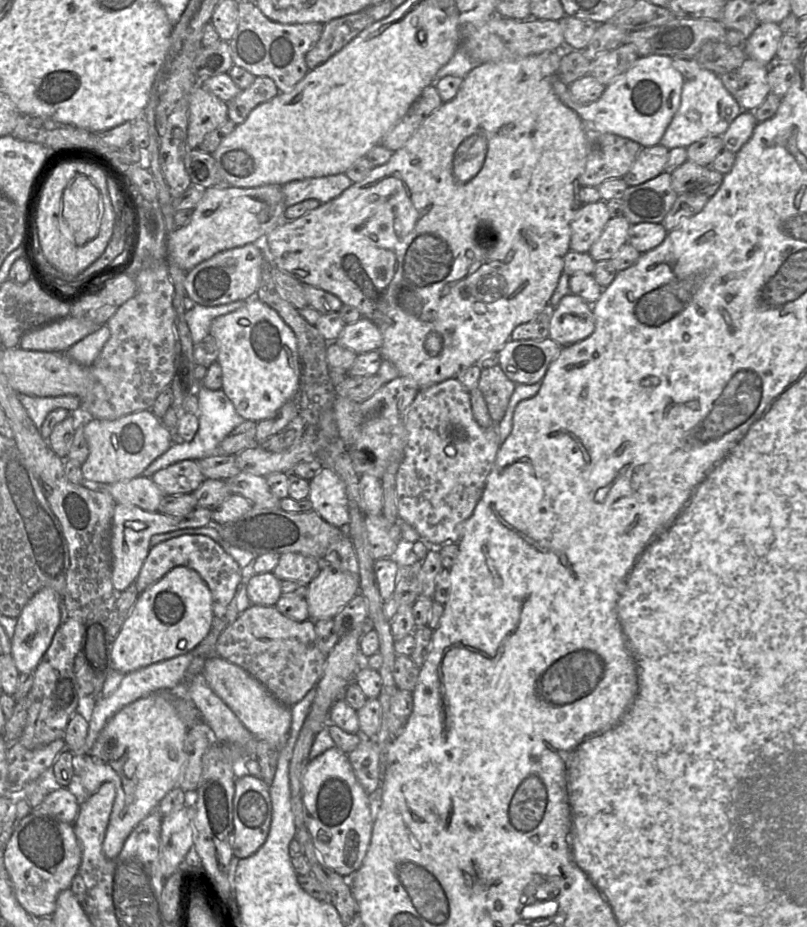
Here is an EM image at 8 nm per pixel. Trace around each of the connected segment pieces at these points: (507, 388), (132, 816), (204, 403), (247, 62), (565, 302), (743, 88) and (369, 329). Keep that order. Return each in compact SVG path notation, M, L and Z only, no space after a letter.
M499 364L481 369L478 388L482 392L490 417L496 428L504 417L515 385L505 375Z
M156 691L125 706L108 721L103 730L100 732L92 748L84 755L84 768L82 769L80 778L82 785L87 792L87 795L92 795L96 791L98 791L98 789L104 782L112 782L116 788L116 797L114 800L108 828L103 842L103 853L108 859L114 859L120 854L125 841L132 833L132 831L135 829L135 827L142 820L144 820L151 812L157 809L163 797L172 789L177 787L179 784L180 777L182 775L184 765L186 762L185 738L187 735L188 728L181 720L181 718L178 716L174 706L172 705L172 700L173 700L172 691Z
M203 385L197 390L197 397L199 400L199 428L190 442L183 442L180 444L172 444L170 448L156 460L154 460L142 473L143 477L151 478L157 471L162 470L172 464L183 460L195 460L215 456L217 453L217 447L224 440L224 438L237 426L245 422L235 410L233 403L220 390L210 390Z
M239 1L238 27L229 41L234 65L255 77L269 77L277 85L280 93L292 90L309 72L307 53L318 43L325 24L311 22L282 24L266 17L254 1Z
M573 293L562 297L550 320L549 337L567 346L590 336L595 329L592 305Z
M746 57L736 70L740 79L740 89L734 95L742 111L754 112L770 93L768 82L769 67Z
M361 317L356 323L346 324L336 341L359 355L379 351L383 336L373 322Z

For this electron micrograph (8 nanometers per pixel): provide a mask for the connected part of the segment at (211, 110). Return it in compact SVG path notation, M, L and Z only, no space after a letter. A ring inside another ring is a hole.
M198 83L189 100L187 132L189 149L196 149L209 133L222 126L227 120L227 103Z

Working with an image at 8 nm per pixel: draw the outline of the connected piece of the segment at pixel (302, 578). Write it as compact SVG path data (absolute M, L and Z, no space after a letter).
M288 552L280 555L273 574L280 580L291 580L308 585L321 569L319 559L299 553Z

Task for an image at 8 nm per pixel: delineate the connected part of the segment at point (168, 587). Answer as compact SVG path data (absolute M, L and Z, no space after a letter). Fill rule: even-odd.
M177 566L141 593L112 648L117 671L128 674L187 654L209 634L214 620L212 593L193 569Z

